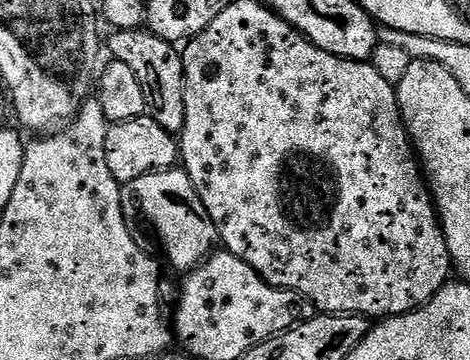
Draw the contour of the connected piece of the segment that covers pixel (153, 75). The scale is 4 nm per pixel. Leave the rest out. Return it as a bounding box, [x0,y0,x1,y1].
[109,29,184,134]

